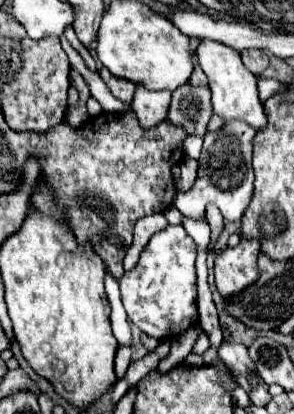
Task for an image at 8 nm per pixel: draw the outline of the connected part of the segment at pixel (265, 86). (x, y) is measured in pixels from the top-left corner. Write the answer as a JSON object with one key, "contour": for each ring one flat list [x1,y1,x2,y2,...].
{"contour":[[258,79,258,91,260,91,260,99,262,101,266,101,268,97,272,97,272,95,276,95,278,93,278,89,272,89,272,79]]}

